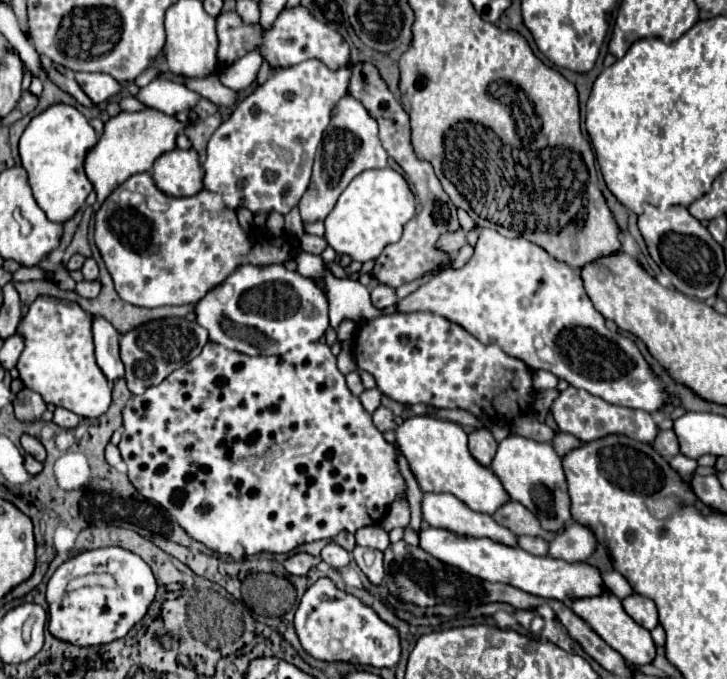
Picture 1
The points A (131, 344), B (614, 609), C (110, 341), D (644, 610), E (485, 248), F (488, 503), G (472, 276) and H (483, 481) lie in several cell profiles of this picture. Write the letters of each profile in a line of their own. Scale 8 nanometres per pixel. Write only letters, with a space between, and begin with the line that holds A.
A
B
C
D
E G
F H

